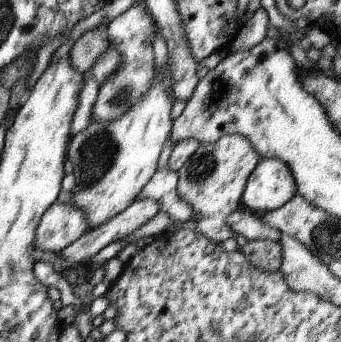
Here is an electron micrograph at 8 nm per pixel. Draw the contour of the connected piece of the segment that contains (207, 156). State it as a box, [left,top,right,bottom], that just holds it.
[177,134,262,244]

